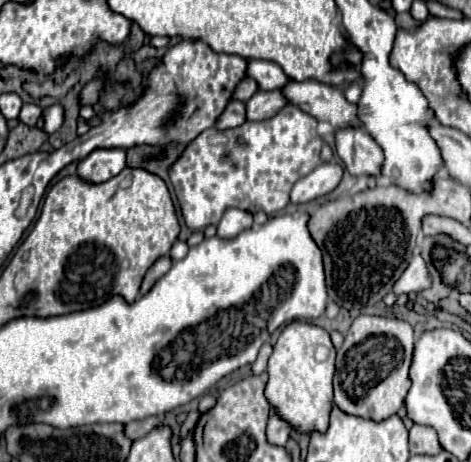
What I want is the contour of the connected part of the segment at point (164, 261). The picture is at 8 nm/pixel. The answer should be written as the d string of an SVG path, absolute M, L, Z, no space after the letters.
M161 256L151 268L149 268L149 272L145 274L145 278L143 278L143 284L141 284L141 294L145 294L147 290L151 290L151 286L161 278L161 276L165 276L167 272L169 272L169 268L171 268L171 258L169 256Z

